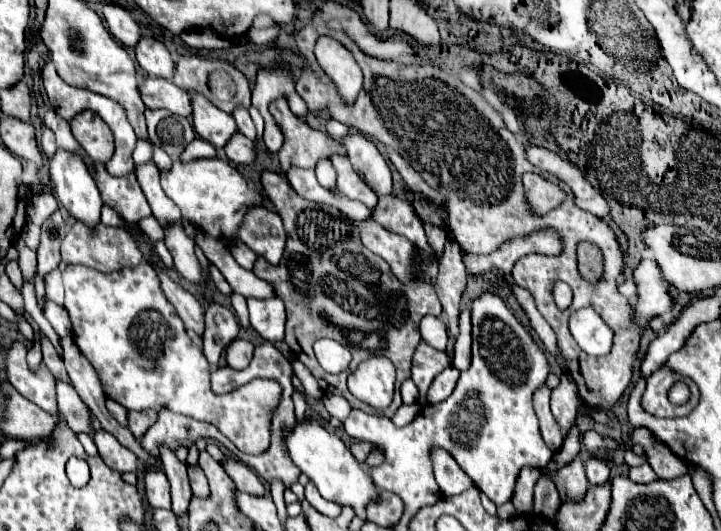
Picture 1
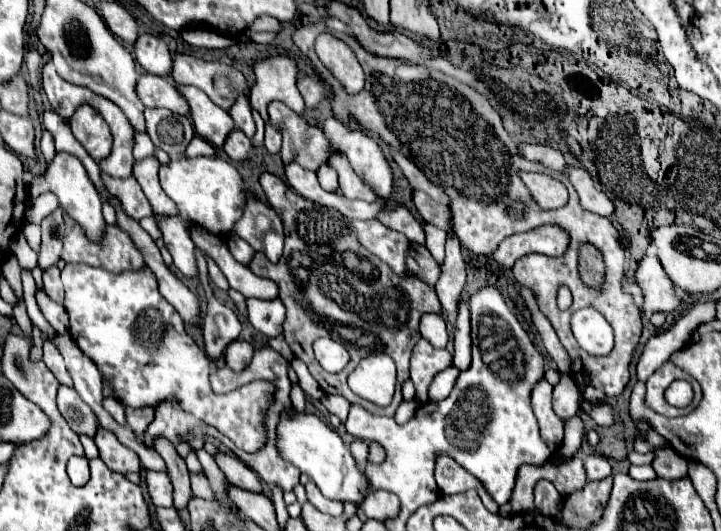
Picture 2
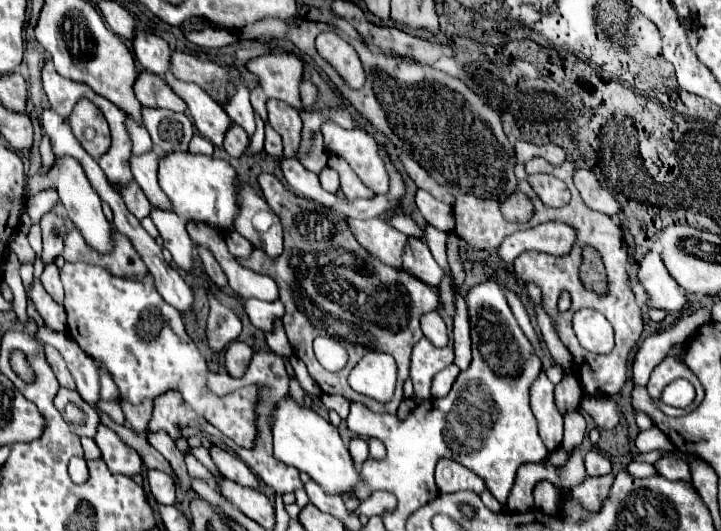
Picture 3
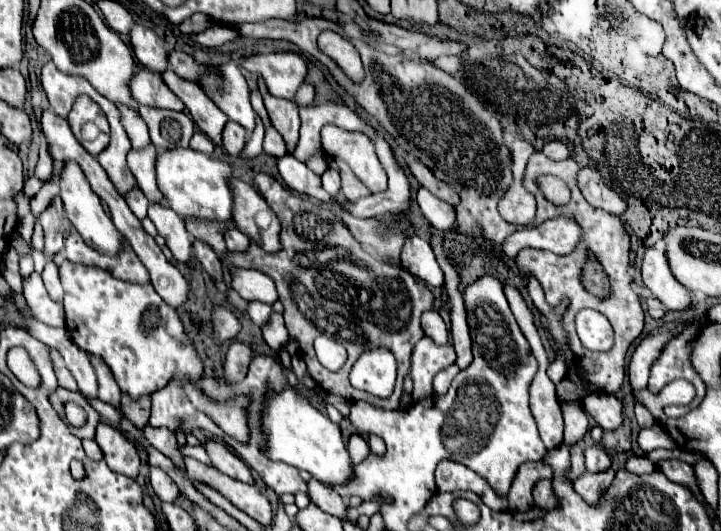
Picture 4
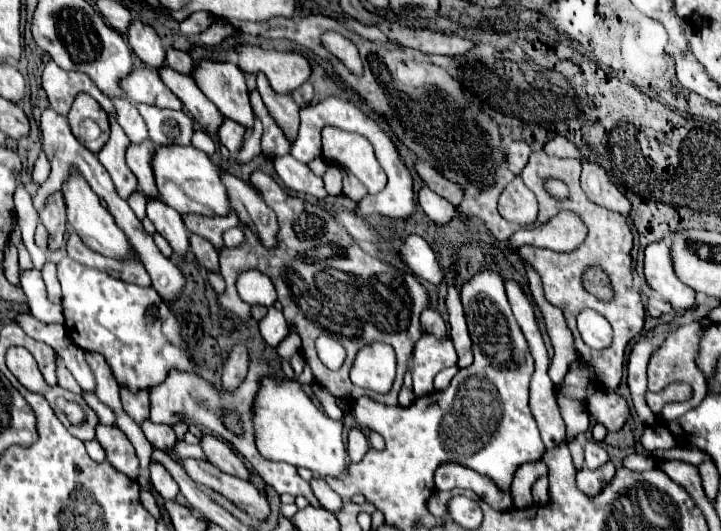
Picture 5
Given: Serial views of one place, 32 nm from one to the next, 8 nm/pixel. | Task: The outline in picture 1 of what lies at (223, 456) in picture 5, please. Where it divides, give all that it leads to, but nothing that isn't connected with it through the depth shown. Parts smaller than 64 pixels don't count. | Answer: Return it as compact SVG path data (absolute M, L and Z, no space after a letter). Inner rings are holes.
M228 458L224 464L224 470L228 472L228 476L236 482L236 488L244 494L252 494L252 496L266 496L266 486L264 482L258 478L258 474L254 470L250 470L248 466L244 466L238 460Z

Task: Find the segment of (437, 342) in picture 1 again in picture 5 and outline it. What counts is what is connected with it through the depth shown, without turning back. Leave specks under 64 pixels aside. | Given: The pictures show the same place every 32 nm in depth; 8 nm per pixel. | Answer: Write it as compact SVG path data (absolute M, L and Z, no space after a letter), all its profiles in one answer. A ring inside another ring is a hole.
M428 308L428 310L422 312L420 320L422 320L424 332L434 334L438 340L444 340L446 338L446 324L444 324L444 320L442 320L442 316L438 312L434 312L432 308Z

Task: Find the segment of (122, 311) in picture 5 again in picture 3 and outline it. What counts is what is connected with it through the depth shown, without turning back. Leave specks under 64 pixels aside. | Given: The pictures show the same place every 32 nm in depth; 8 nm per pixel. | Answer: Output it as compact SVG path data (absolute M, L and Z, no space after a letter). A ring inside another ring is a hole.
M66 262L60 276L66 290L68 334L112 376L120 400L140 404L144 400L152 402L164 392L180 392L184 402L224 436L242 448L254 446L260 386L246 386L226 396L216 396L208 390L206 358L186 334L180 312L160 298L150 274L140 282L140 278L116 278L104 268Z

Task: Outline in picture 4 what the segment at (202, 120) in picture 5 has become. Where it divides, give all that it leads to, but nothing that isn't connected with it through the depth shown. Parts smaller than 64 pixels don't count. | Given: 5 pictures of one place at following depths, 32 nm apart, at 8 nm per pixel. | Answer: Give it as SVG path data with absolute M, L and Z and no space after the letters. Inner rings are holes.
M166 70L162 78L178 94L178 98L186 104L198 130L206 134L214 144L222 146L222 130L228 122L228 116L224 116L224 112L212 102L212 98L204 94L204 90L198 84L178 78L172 70Z

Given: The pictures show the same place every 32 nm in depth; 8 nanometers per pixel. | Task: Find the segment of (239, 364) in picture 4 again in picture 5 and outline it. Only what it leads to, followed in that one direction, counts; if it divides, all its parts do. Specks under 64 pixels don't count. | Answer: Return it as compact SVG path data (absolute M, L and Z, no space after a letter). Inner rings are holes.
M236 344L230 354L228 354L228 360L224 362L224 372L222 372L222 386L226 390L234 390L244 378L246 378L246 372L248 372L248 364L250 364L250 358L248 358L248 350L240 344Z

